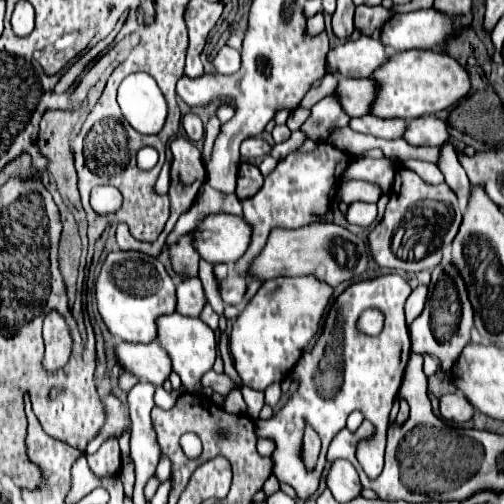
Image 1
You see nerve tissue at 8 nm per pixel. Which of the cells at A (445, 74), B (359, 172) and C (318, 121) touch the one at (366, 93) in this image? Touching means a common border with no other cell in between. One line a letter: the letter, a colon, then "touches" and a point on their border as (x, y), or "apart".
A: touches (375, 93)
B: apart
C: touches (340, 105)

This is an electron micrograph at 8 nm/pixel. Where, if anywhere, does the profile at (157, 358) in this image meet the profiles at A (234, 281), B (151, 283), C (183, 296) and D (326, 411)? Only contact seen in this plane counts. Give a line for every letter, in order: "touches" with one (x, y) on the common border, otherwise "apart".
A: apart
B: touches (136, 342)
C: apart
D: apart

